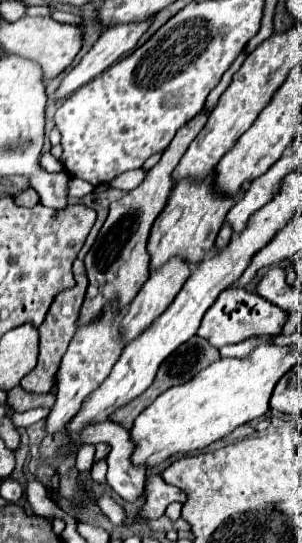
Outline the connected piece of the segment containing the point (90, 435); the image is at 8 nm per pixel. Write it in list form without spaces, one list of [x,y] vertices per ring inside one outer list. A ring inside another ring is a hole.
[[[100,421],[100,423],[86,425],[80,433],[72,433],[70,437],[78,441],[78,443],[92,445],[102,443],[102,441],[104,441],[104,443],[110,443],[110,445],[112,445],[112,451],[110,451],[110,455],[108,455],[108,485],[110,485],[110,489],[116,491],[124,501],[134,503],[134,501],[140,499],[142,489],[144,489],[146,467],[144,467],[144,465],[134,465],[134,463],[130,461],[136,445],[132,443],[130,433],[128,433],[124,427],[120,427],[120,425],[116,425],[116,423],[110,421]]]

